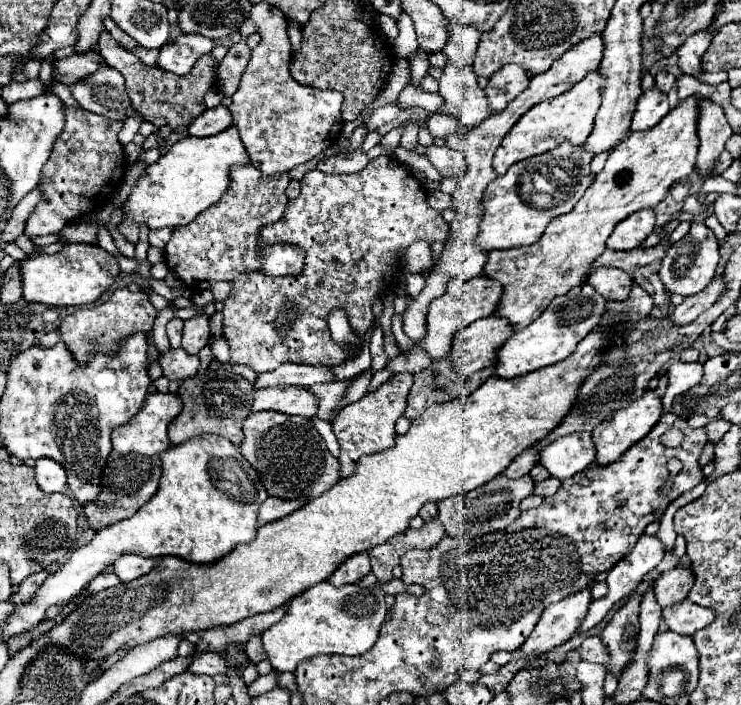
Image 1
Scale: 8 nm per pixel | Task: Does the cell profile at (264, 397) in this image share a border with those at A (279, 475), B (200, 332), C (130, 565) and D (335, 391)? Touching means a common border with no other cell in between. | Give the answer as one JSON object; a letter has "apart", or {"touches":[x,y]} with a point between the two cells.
{"A":{"touches":[281,412]},"B":"apart","C":"apart","D":{"touches":[316,398]}}

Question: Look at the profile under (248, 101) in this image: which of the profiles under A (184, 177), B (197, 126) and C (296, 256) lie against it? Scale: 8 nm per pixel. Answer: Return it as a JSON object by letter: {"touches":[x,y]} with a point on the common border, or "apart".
{"A":{"touches":[242,143]},"B":{"touches":[231,115]},"C":{"touches":[264,172]}}

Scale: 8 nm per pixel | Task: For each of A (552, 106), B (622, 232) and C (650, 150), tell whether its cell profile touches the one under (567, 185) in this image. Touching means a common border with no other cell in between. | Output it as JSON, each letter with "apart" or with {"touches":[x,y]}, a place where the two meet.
{"A":{"touches":[539,154]},"B":"apart","C":{"touches":[547,224]}}

